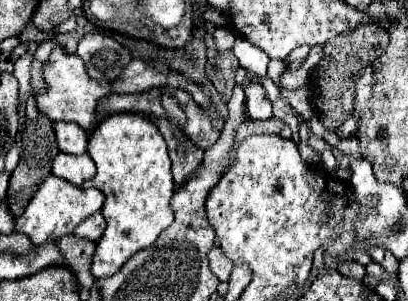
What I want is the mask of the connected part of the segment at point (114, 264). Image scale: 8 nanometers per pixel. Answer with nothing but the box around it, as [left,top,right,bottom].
[83,114,173,278]

